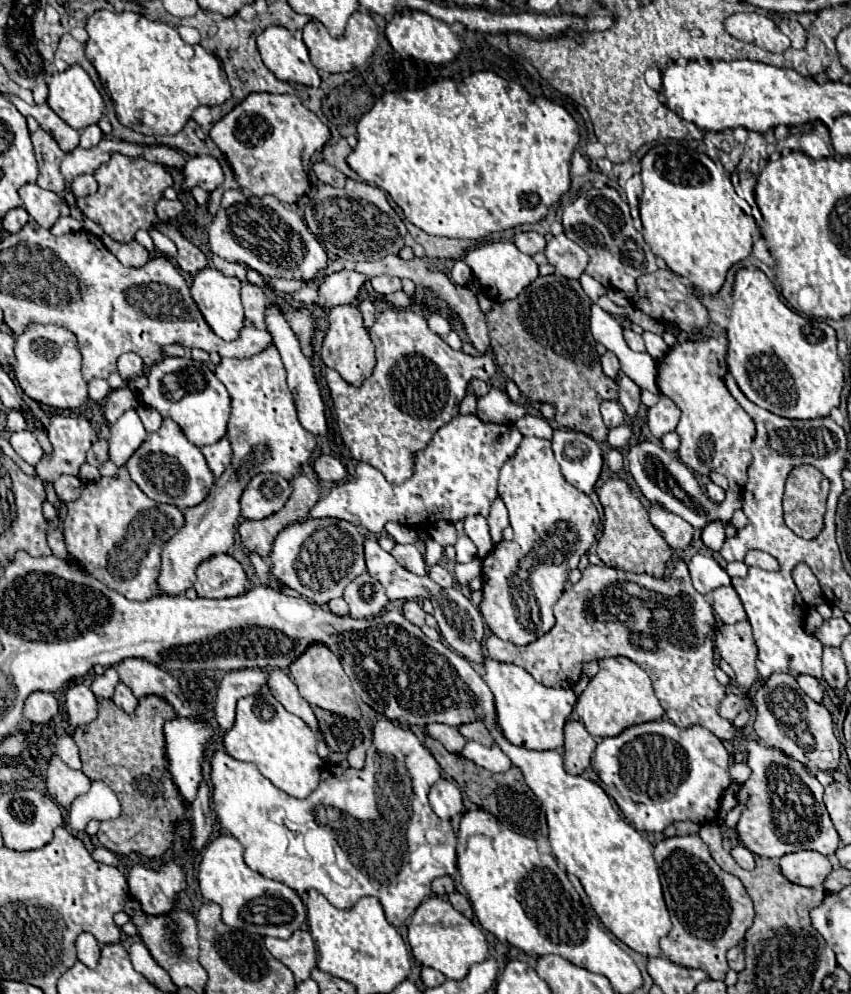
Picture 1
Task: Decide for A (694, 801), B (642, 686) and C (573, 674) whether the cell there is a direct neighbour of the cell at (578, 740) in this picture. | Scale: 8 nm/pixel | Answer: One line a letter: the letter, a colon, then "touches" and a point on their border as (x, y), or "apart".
A: touches (593, 752)
B: touches (585, 728)
C: apart

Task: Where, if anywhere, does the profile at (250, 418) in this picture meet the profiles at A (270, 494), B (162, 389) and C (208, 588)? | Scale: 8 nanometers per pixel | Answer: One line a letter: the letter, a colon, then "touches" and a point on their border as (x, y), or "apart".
A: touches (251, 479)
B: touches (228, 395)
C: touches (209, 560)

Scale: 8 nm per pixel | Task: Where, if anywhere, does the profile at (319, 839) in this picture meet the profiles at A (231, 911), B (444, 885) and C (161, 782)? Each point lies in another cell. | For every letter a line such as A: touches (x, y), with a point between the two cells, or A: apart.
A: touches (258, 871)
B: touches (439, 877)
C: apart

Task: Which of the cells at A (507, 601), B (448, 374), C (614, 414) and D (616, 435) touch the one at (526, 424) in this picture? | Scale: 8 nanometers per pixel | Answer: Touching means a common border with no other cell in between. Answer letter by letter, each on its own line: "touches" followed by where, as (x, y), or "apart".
A: touches (538, 437)
B: apart
C: apart
D: apart

